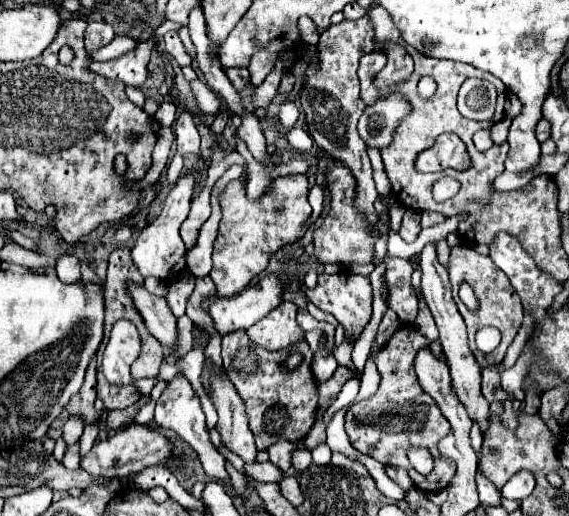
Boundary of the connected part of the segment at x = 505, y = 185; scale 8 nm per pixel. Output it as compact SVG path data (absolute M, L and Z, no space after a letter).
M500 173L500 175L492 181L492 191L512 191L512 189L518 189L518 187L526 185L532 177L536 177L536 173L526 173L526 175Z

